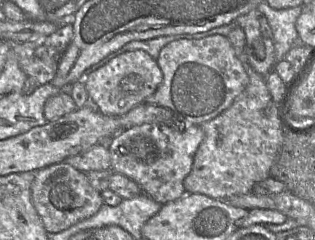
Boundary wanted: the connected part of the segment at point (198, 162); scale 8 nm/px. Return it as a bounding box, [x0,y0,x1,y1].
[183,25,285,199]

